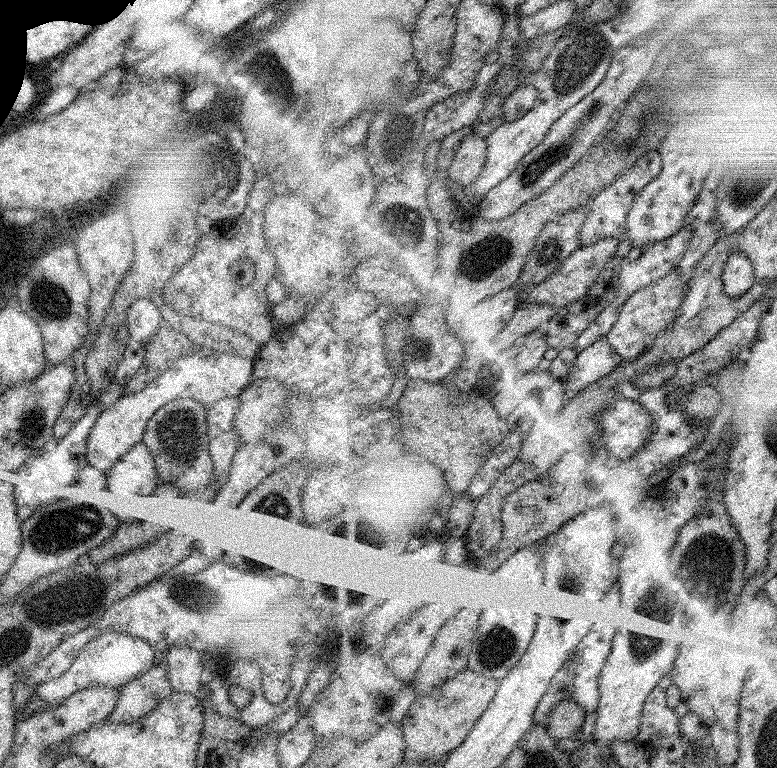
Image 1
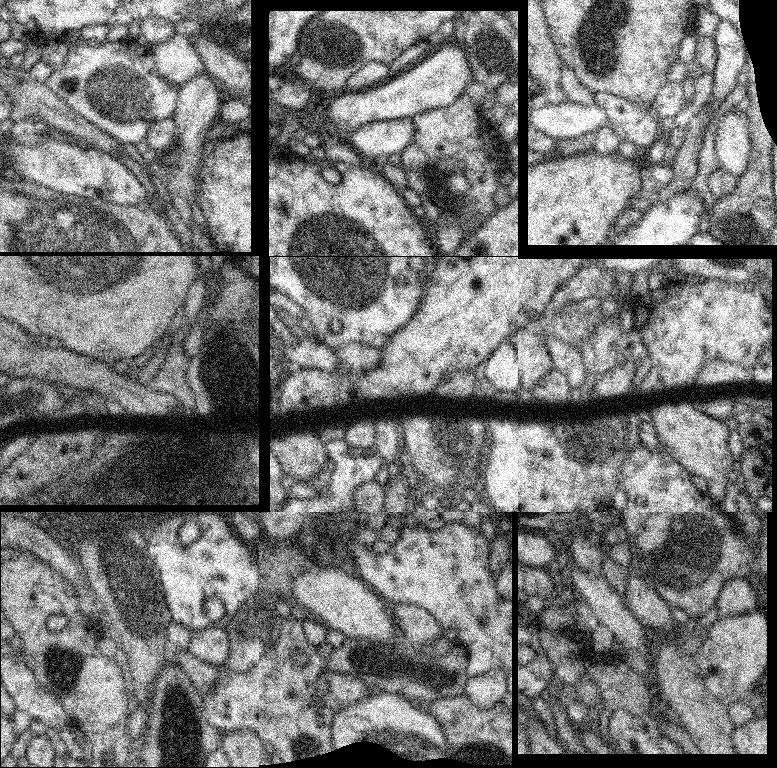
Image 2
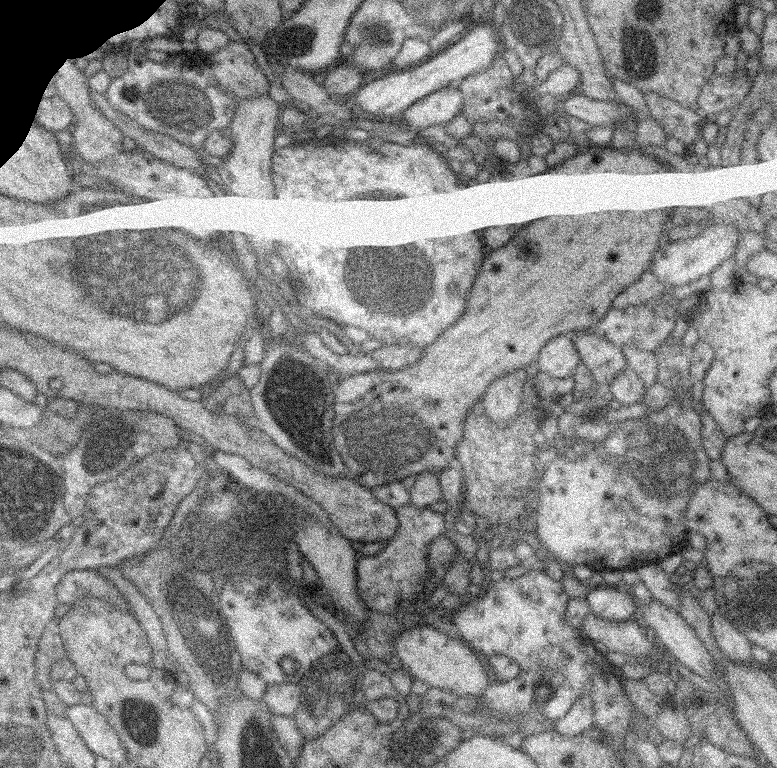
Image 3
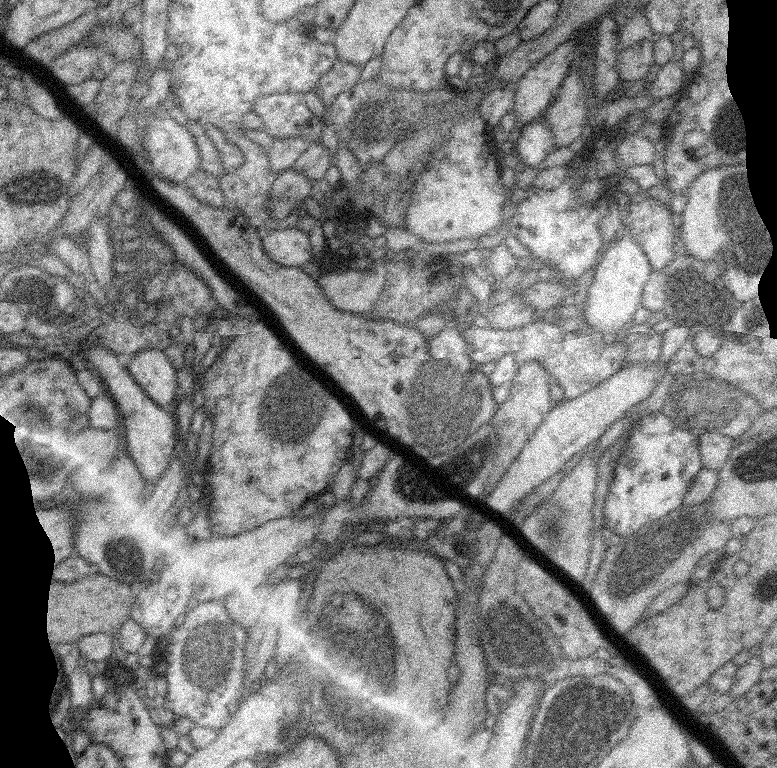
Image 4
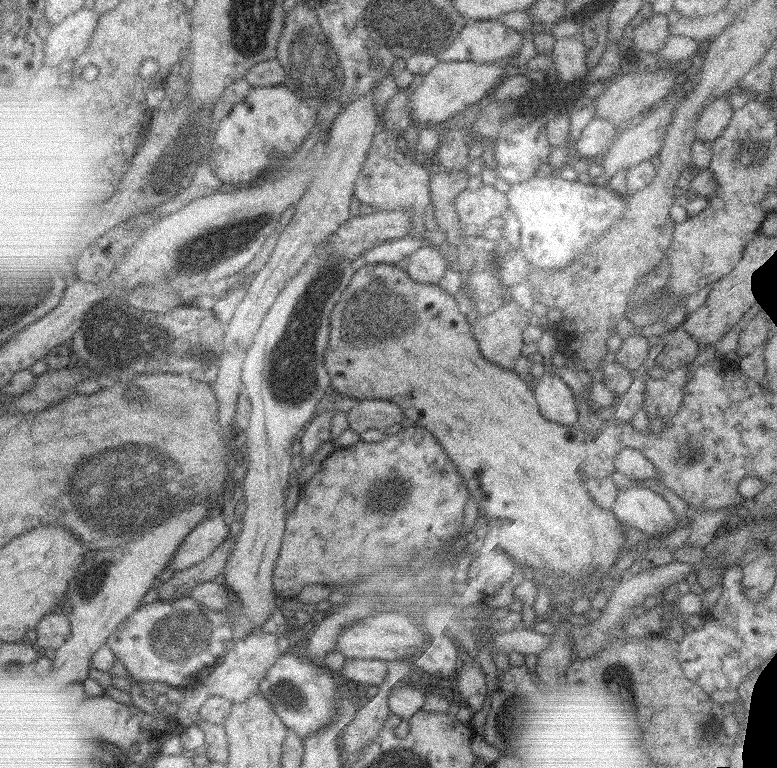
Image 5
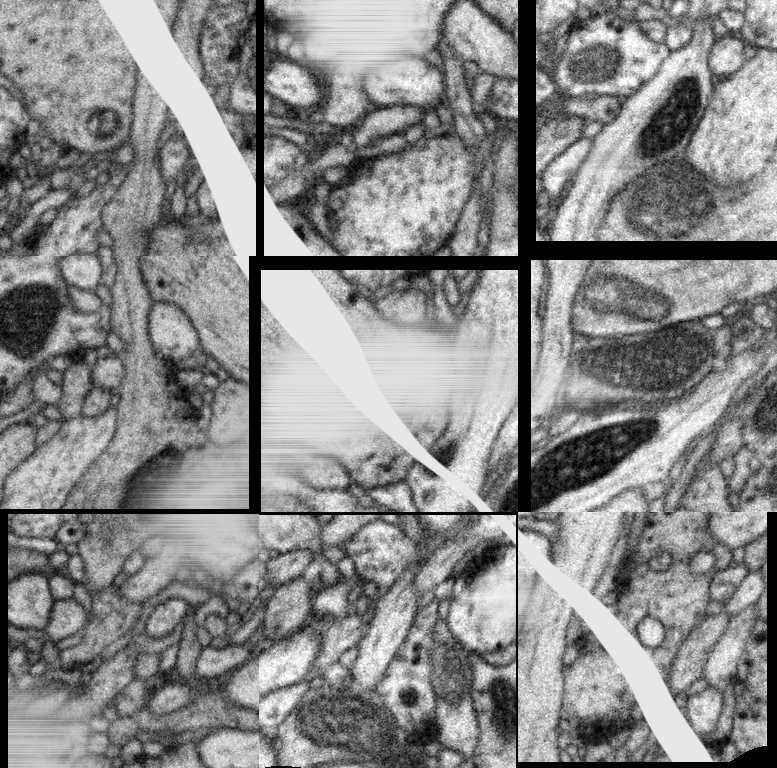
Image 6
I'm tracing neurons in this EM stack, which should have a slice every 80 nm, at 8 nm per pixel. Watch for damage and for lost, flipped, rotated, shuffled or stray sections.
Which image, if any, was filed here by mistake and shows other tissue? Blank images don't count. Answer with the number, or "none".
1

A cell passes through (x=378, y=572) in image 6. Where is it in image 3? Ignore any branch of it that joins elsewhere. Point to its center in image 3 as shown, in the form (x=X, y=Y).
(x=400, y=571)

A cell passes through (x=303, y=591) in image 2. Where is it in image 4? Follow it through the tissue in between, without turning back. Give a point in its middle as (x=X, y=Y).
(x=616, y=293)

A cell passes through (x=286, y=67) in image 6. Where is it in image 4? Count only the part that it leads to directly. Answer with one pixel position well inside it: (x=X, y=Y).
(x=152, y=370)

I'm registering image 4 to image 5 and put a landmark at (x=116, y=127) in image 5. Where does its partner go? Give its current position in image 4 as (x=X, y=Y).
(x=684, y=616)

